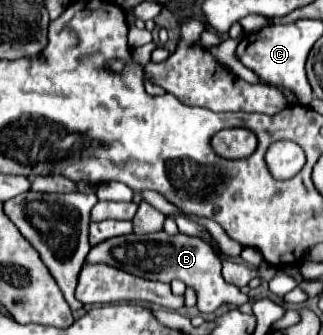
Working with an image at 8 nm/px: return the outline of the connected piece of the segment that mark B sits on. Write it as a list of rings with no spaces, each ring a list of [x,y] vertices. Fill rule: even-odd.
[[[165,230],[137,236],[137,234],[127,234],[127,236],[117,236],[109,238],[87,254],[87,262],[103,262],[109,266],[117,266],[119,270],[125,270],[129,274],[135,274],[145,280],[157,280],[171,284],[173,280],[185,282],[185,286],[193,288],[197,294],[197,308],[203,314],[215,312],[221,304],[233,304],[241,306],[247,302],[247,296],[241,294],[237,286],[229,286],[223,276],[221,276],[221,260],[215,256],[213,248],[197,238],[197,236],[187,236],[187,234],[167,234]]]

